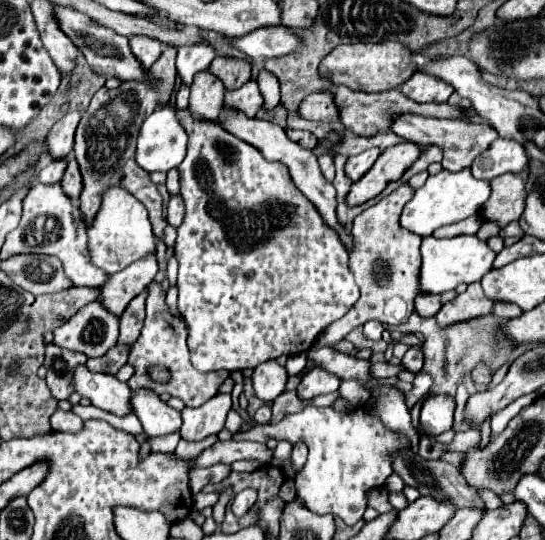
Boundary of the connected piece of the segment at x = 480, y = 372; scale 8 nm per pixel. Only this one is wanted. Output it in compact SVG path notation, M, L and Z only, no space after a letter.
M479 363L477 367L471 369L471 379L473 379L477 391L485 391L493 379L493 369L489 369L485 363Z

